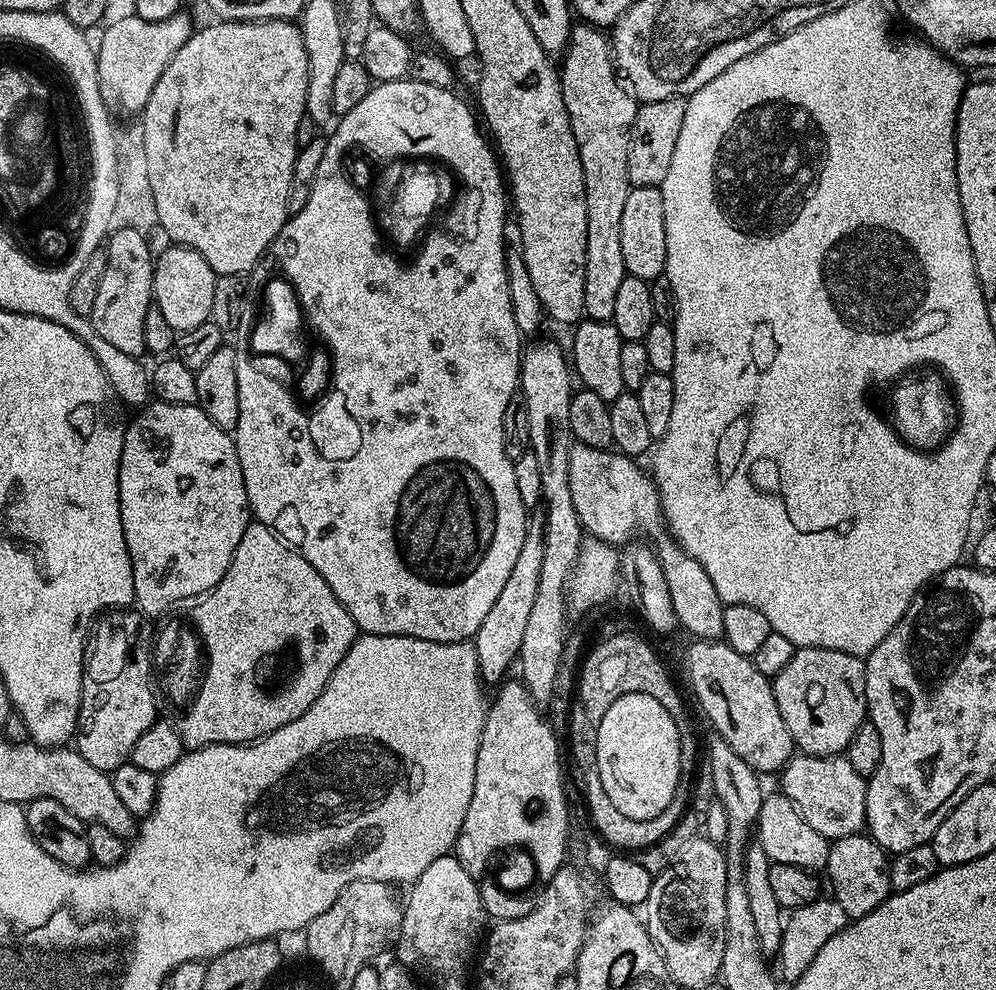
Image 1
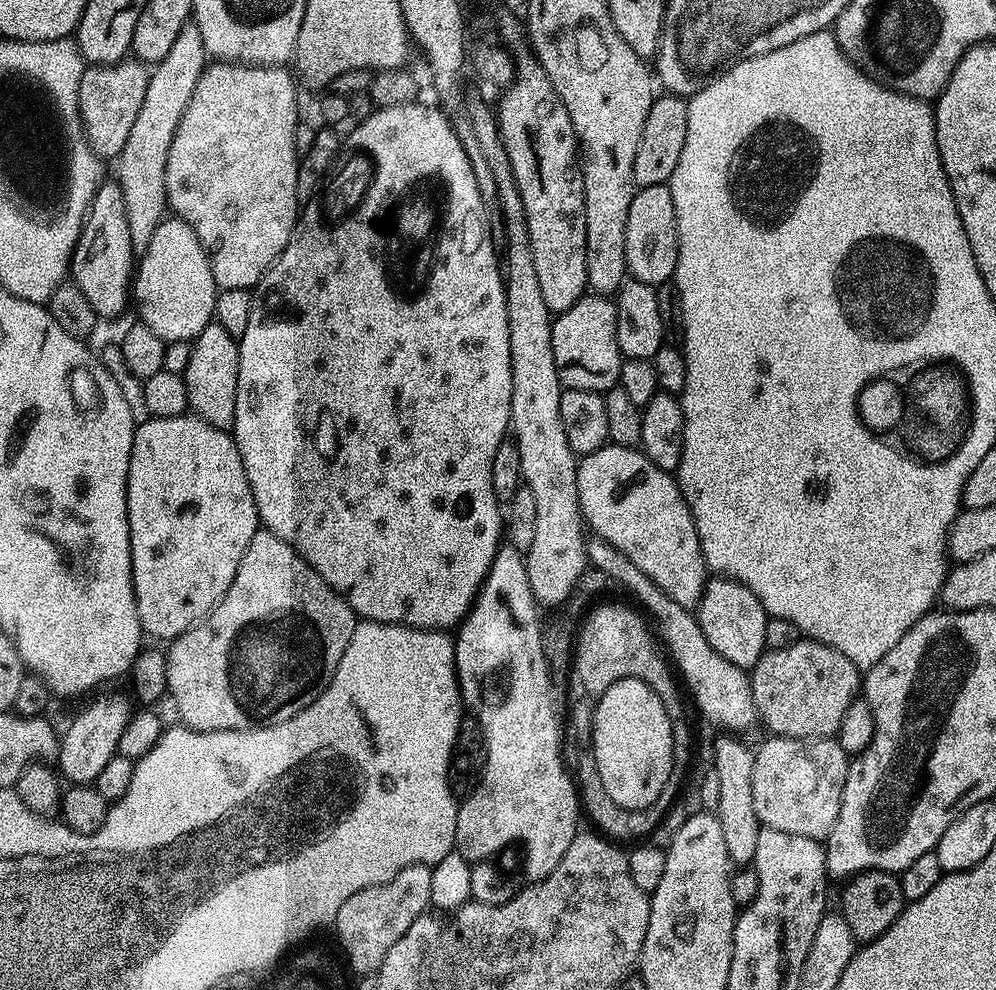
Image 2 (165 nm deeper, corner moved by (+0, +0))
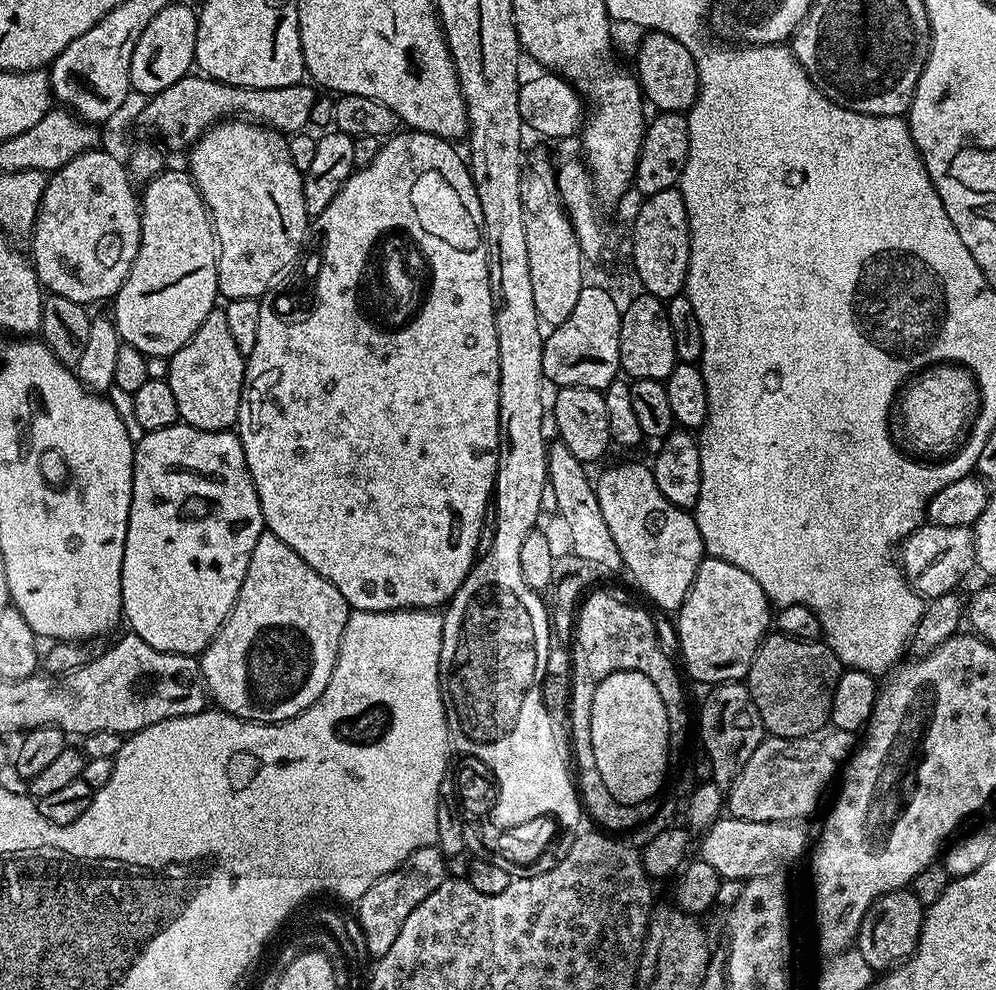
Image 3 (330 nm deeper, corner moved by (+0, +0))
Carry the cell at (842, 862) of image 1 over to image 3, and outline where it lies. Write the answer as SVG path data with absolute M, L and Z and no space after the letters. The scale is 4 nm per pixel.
M911 890L888 892L872 904L862 920L854 948L862 954L862 958L866 958L866 962L870 962L873 973L883 974L903 964L911 956L918 946L925 911L926 905L918 902Z

